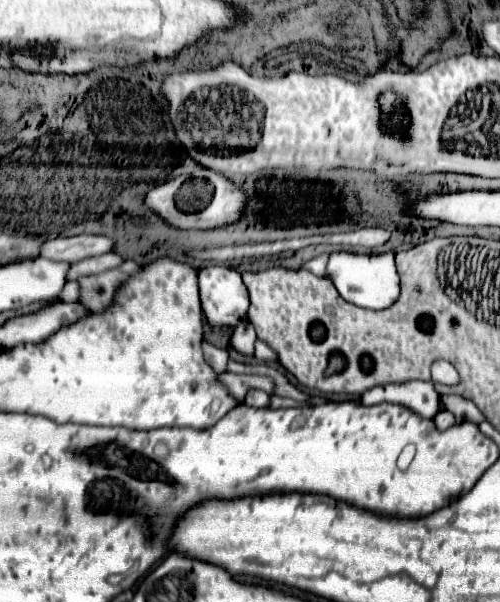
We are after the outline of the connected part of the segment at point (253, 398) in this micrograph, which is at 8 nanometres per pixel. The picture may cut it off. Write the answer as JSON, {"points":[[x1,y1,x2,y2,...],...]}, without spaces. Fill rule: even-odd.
{"points":[[251,389,247,395,245,395,245,403,251,405,251,407,267,407,269,403,269,393,261,391,261,389]]}

